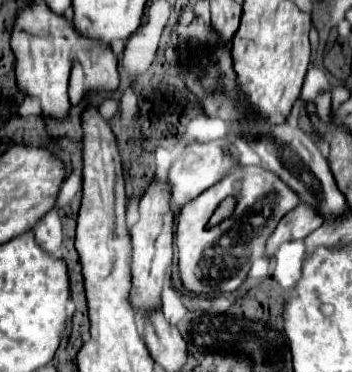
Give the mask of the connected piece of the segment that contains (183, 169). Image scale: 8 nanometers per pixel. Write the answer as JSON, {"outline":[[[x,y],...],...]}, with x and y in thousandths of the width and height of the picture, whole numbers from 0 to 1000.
{"outline":[[[611,376],[611,382],[594,382],[594,387],[537,387],[520,398],[514,419],[503,425],[503,435],[486,446],[480,468],[474,468],[474,495],[480,495],[480,527],[486,527],[486,543],[514,559],[531,538],[548,538],[554,527],[565,527],[571,516],[582,516],[588,505],[599,505],[616,484],[628,484],[628,473],[673,446],[673,425],[662,425],[662,414],[639,414],[634,398],[645,392],[651,382],[645,376]]]}

